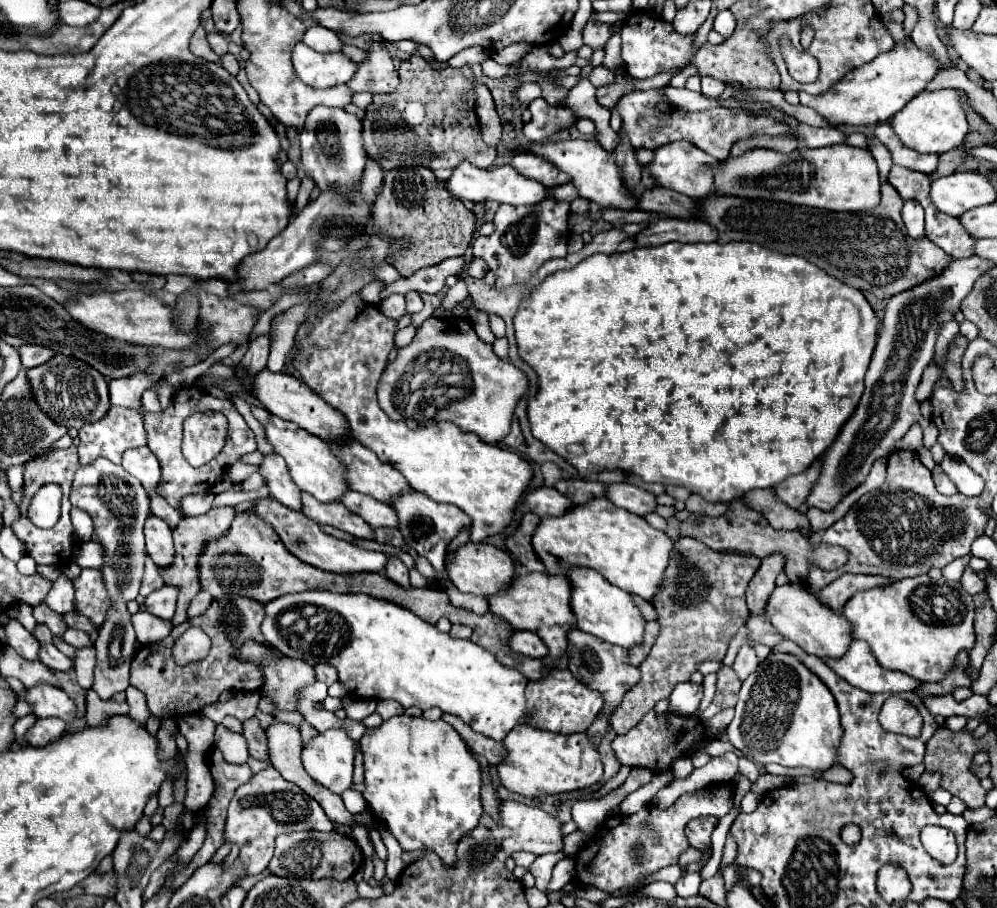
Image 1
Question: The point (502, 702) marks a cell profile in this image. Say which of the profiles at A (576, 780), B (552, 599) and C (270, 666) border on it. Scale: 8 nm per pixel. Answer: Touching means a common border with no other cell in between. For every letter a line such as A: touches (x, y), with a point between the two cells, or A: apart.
A: touches (513, 728)
B: apart
C: touches (290, 656)

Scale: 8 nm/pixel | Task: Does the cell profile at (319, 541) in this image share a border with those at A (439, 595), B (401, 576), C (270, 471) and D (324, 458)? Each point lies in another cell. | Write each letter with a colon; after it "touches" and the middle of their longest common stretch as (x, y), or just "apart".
A: touches (299, 558)
B: touches (385, 565)
C: touches (284, 504)
D: apart

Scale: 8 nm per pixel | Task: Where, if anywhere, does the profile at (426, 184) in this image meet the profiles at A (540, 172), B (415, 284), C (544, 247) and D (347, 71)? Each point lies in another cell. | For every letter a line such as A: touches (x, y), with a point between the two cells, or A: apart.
A: apart
B: touches (433, 265)
C: touches (471, 243)
D: apart

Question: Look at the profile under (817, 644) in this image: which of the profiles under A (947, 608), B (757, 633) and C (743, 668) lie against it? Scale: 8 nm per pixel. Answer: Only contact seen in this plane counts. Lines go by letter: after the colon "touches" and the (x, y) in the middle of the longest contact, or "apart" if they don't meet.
A: touches (849, 622)
B: touches (773, 624)
C: apart

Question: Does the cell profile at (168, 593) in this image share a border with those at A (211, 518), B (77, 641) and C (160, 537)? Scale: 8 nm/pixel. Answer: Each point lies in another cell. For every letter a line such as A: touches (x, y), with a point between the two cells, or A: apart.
A: touches (177, 597)
B: apart
C: apart

